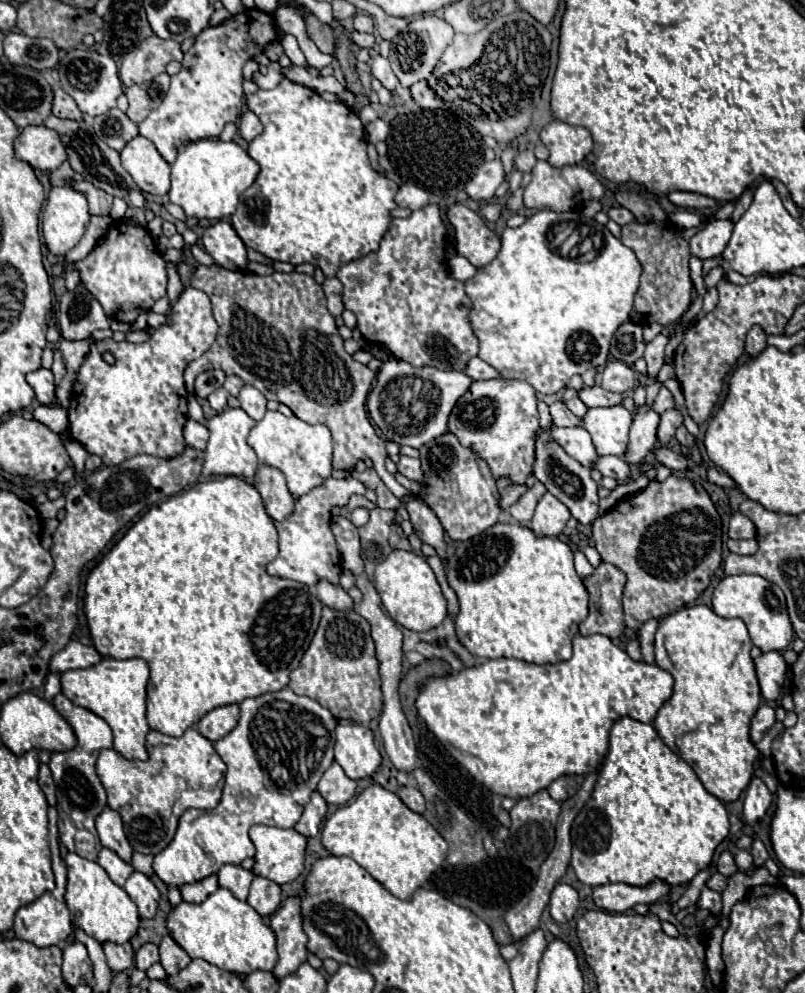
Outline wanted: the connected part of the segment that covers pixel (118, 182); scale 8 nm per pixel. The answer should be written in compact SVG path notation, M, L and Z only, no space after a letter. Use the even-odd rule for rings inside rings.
M49 116L45 120L45 126L55 130L59 136L61 136L61 142L65 146L65 152L67 152L67 160L71 164L71 168L81 174L85 180L89 180L91 184L95 184L97 188L109 192L111 196L119 196L119 198L127 198L129 194L129 188L135 188L131 176L123 170L121 162L119 162L119 154L113 152L109 154L111 156L111 162L109 158L105 158L107 150L97 146L97 140L95 140L95 132L93 132L93 126L87 124L85 120L61 120L61 118L55 118L55 116Z

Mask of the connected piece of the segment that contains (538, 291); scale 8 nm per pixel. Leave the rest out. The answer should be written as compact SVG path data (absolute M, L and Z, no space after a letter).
M539 210L537 214L527 218L523 226L507 228L501 234L501 250L497 258L487 266L477 268L477 274L463 282L465 294L471 300L469 322L479 340L479 358L497 368L503 378L525 380L541 394L557 394L559 390L567 388L567 382L573 374L585 372L585 364L573 362L567 352L567 342L575 334L589 334L597 346L597 354L593 354L587 366L597 368L605 364L613 332L629 320L633 296L639 288L641 264L637 256L607 230L603 230L603 250L591 262L563 258L549 248L545 234L557 222L576 221L579 224L588 223L595 228L594 220L586 219L576 210L572 211L572 215L569 215L569 212L559 214L553 210Z

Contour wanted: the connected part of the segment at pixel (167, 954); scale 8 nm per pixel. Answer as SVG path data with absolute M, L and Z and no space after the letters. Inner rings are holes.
M165 936L161 940L159 952L161 952L161 966L165 968L167 976L175 976L191 962L191 958L185 956L185 950L171 936Z

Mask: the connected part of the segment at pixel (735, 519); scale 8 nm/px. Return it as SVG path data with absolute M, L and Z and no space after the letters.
M735 512L729 522L729 538L755 538L753 522L745 514Z

